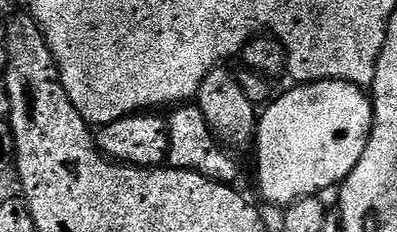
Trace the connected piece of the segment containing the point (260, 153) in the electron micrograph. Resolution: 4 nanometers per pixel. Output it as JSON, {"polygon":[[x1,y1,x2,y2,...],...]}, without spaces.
{"polygon":[[321,80,305,82,290,87,288,94,274,99,262,111,257,122,257,137,253,143,255,158,259,167,255,170,255,178,259,181,259,194,267,202,278,208,286,208,291,203,322,195,322,190,334,191,357,168,357,160,365,152,371,135,371,125,375,119,373,103,368,91,352,82,341,80]]}

